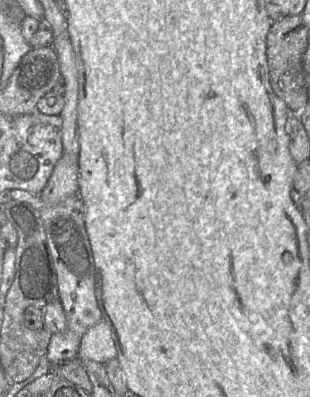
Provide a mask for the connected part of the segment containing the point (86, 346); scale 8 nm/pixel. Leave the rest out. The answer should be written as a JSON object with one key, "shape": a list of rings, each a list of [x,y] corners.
{"shape":[[[105,320],[90,327],[82,336],[77,357],[102,364],[117,358],[112,331]]]}

